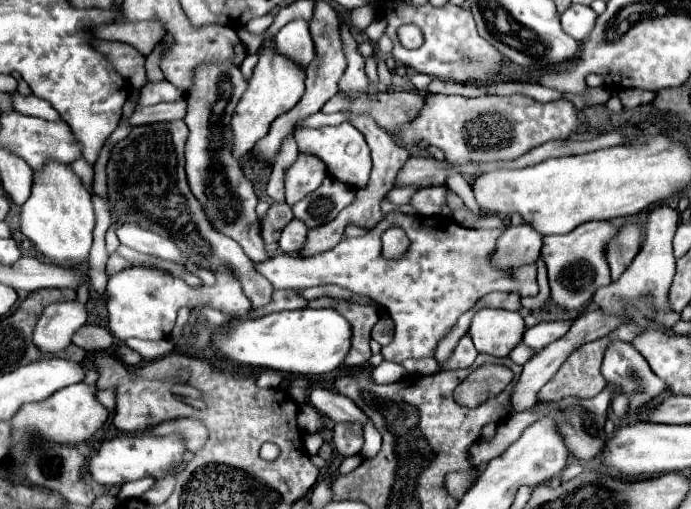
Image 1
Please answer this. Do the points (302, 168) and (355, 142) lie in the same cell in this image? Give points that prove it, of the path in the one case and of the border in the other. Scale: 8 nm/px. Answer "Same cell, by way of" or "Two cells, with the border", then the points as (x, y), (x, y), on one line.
Two cells, with the border (300, 152), (315, 154), (319, 157), (327, 166), (328, 176)

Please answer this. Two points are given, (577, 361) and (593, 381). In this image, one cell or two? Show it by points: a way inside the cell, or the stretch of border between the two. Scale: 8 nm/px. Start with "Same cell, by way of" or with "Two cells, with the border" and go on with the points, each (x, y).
Same cell, by way of (578, 374)

